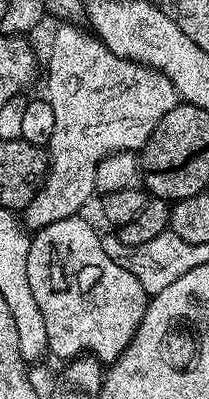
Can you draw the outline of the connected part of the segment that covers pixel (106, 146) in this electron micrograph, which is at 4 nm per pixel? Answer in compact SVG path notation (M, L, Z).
M63 22L58 25L59 29L51 36L51 53L47 56L47 92L45 99L49 102L49 106L53 106L53 138L49 145L49 167L47 176L43 180L43 184L39 188L39 192L33 198L33 202L25 210L25 224L28 229L38 230L49 226L53 222L61 222L70 216L80 215L87 204L90 196L96 195L95 179L97 178L97 166L110 154L110 152L135 152L142 149L146 140L153 134L153 130L157 130L157 122L161 122L161 118L165 118L165 114L169 114L169 110L173 110L175 105L180 103L179 92L173 86L173 82L169 82L169 78L165 78L165 74L161 74L157 70L147 68L143 64L138 64L132 60L121 58L117 54L113 54L100 41L99 37L92 34L86 27L80 26L75 22Z

